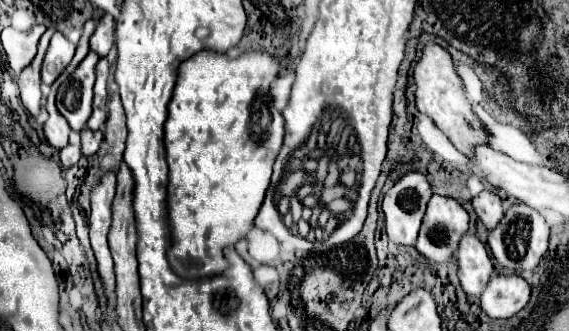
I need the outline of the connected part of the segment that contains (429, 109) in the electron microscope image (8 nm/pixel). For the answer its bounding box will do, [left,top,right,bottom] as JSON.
[413,44,483,146]

